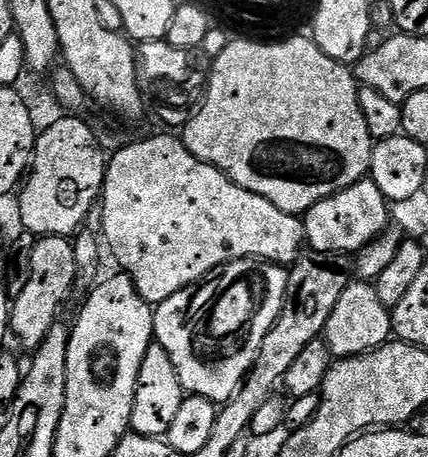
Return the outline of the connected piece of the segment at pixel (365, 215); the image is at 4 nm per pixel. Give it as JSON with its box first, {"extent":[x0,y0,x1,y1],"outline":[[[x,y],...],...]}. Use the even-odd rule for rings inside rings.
{"extent":[304,179,391,254],"outline":[[[372,179],[356,182],[348,190],[340,190],[324,202],[316,202],[304,214],[306,229],[305,243],[315,252],[332,252],[335,254],[357,254],[385,231],[390,220],[391,205],[380,194],[380,186]]]}

